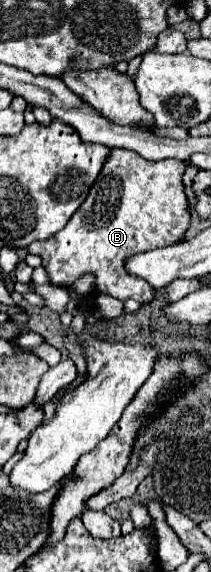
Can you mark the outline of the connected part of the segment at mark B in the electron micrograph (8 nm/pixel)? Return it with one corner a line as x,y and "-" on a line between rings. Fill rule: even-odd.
112,150
88,198
74,212
64,230
44,242
32,242
28,252
42,258
42,268
48,272
48,280
54,286
70,288
80,276
94,274
92,294
108,294
122,302
132,298
140,304
150,304
156,288
128,274
124,264
134,254
174,246
184,240
184,232
190,226
182,184
184,172
184,162
150,162
132,154
132,150

